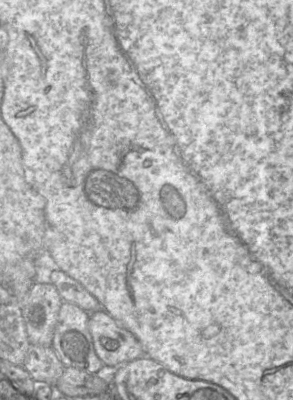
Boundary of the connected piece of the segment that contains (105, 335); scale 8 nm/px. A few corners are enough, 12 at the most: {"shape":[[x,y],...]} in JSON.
{"shape":[[104,309],[89,313],[99,359],[112,368],[144,356]]}

